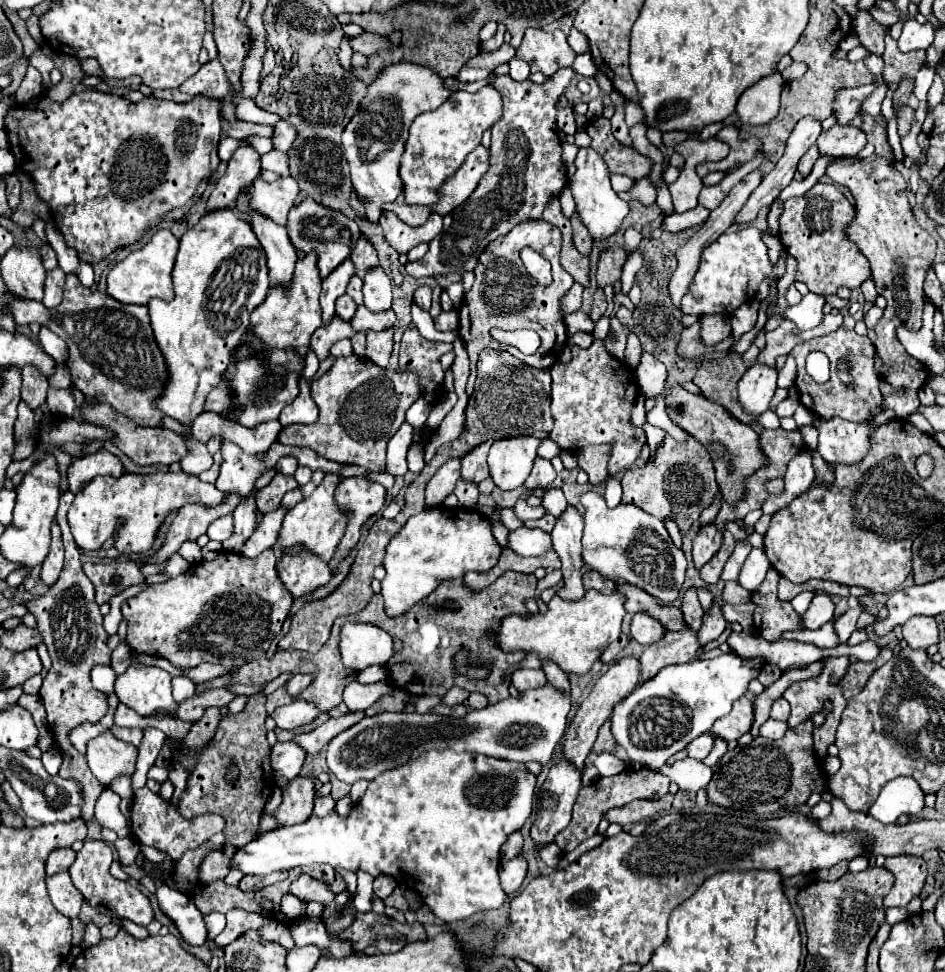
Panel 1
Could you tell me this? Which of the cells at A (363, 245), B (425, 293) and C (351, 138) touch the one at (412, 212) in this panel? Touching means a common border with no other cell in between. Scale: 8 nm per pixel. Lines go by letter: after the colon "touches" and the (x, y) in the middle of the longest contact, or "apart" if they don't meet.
A: apart
B: apart
C: touches (391, 202)

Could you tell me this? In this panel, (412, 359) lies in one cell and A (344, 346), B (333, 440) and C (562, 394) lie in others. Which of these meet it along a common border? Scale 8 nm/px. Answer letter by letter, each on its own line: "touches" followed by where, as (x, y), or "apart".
A: apart
B: touches (415, 373)
C: apart

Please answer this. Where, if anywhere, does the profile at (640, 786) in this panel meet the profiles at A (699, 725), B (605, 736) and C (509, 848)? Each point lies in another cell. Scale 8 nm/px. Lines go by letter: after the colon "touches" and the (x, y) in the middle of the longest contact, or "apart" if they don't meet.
A: touches (650, 769)
B: apart
C: apart

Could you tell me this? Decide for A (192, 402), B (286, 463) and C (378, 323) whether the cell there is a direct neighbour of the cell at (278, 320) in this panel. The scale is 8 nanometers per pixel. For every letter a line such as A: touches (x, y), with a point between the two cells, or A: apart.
A: touches (257, 306)
B: apart
C: apart

